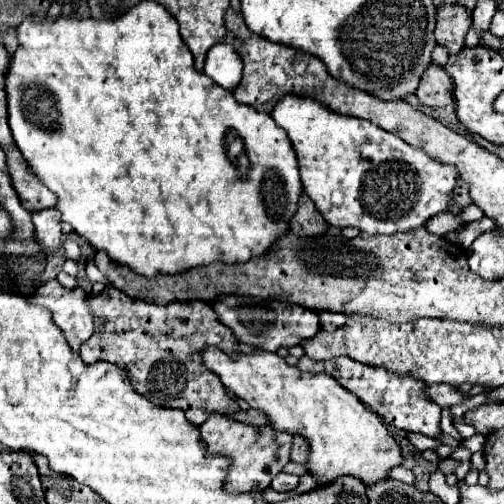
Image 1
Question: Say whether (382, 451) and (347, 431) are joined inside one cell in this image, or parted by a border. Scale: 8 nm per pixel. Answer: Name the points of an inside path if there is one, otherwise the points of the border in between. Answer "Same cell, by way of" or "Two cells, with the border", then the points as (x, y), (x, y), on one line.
Same cell, by way of (378, 459)

